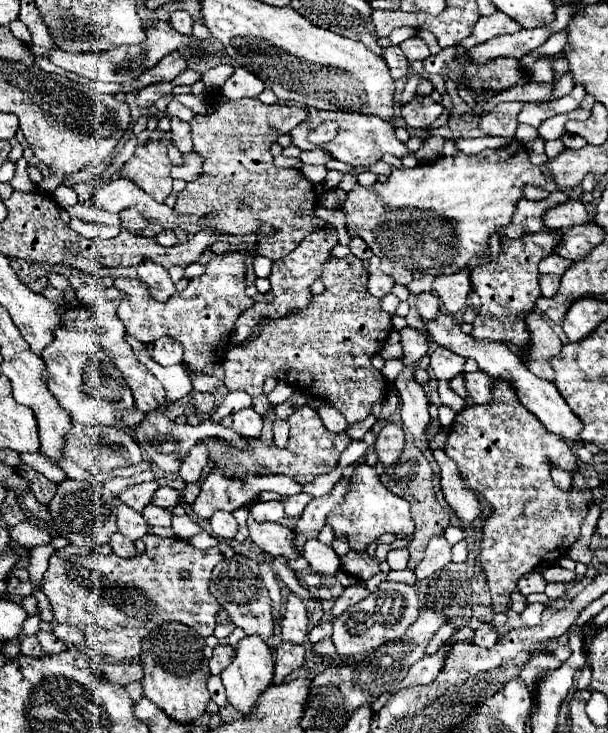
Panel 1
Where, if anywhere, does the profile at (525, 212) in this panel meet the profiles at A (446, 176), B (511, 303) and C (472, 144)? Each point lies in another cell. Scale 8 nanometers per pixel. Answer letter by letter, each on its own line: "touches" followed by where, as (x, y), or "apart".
A: touches (512, 215)
B: touches (523, 234)
C: apart

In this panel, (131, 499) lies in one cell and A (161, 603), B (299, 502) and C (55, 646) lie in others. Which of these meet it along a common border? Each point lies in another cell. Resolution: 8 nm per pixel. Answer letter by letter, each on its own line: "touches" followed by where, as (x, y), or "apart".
A: apart
B: apart
C: apart

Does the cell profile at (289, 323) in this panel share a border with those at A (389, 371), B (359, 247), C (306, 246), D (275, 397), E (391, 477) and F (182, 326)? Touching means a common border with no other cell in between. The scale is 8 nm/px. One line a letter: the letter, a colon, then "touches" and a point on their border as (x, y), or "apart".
A: touches (384, 378)
B: touches (356, 257)
C: touches (286, 315)
D: touches (288, 383)
E: apart
F: touches (223, 352)

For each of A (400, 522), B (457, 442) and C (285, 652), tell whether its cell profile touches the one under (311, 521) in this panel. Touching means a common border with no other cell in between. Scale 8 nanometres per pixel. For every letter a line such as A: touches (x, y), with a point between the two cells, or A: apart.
A: touches (340, 501)
B: apart
C: apart

